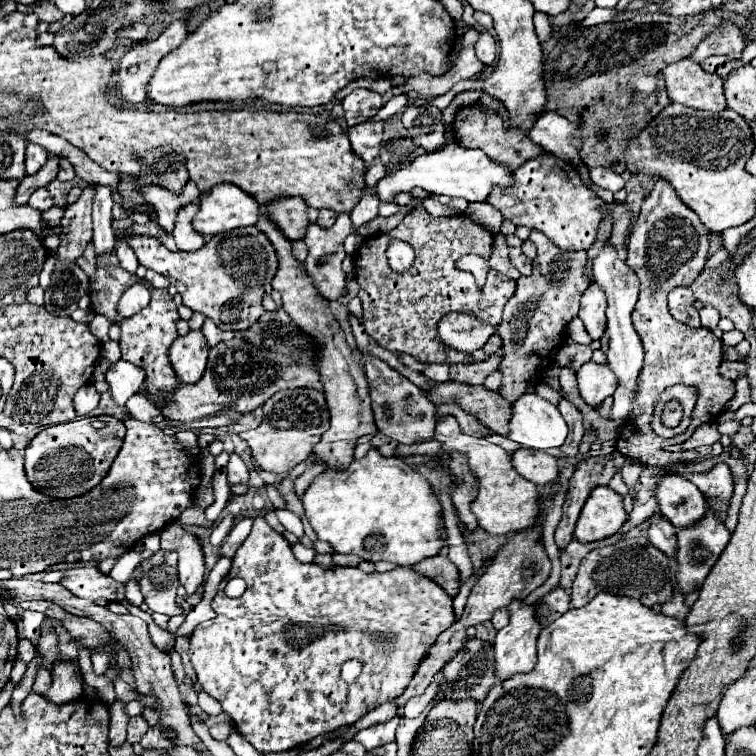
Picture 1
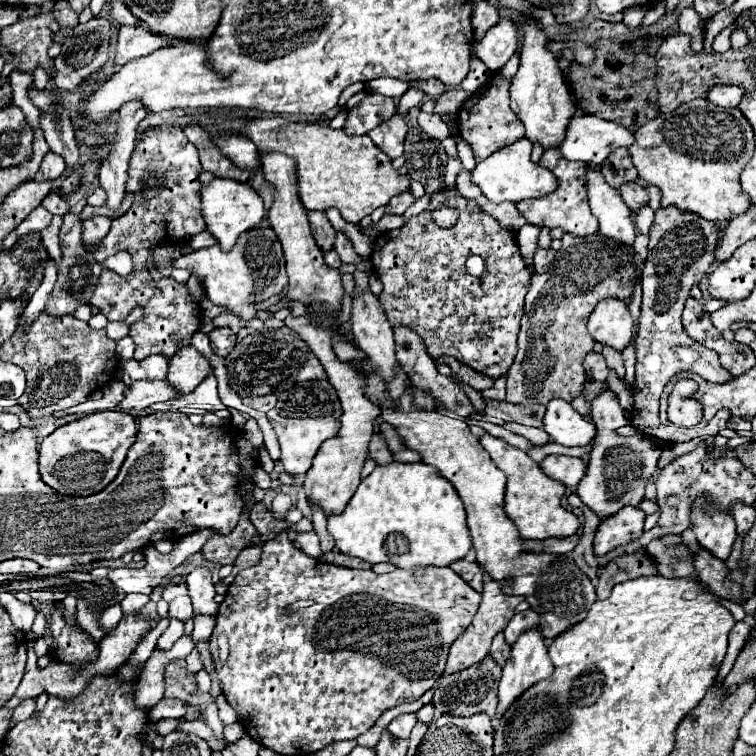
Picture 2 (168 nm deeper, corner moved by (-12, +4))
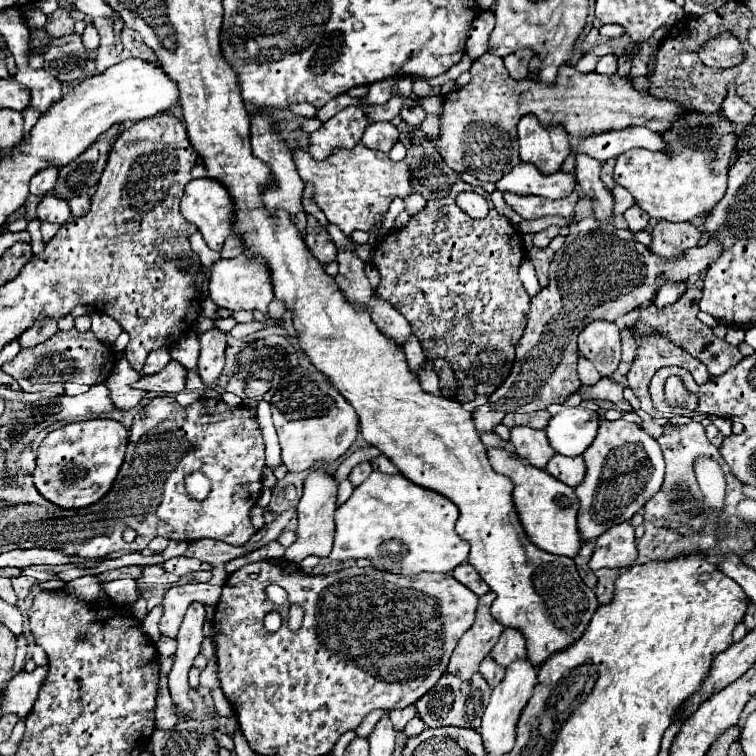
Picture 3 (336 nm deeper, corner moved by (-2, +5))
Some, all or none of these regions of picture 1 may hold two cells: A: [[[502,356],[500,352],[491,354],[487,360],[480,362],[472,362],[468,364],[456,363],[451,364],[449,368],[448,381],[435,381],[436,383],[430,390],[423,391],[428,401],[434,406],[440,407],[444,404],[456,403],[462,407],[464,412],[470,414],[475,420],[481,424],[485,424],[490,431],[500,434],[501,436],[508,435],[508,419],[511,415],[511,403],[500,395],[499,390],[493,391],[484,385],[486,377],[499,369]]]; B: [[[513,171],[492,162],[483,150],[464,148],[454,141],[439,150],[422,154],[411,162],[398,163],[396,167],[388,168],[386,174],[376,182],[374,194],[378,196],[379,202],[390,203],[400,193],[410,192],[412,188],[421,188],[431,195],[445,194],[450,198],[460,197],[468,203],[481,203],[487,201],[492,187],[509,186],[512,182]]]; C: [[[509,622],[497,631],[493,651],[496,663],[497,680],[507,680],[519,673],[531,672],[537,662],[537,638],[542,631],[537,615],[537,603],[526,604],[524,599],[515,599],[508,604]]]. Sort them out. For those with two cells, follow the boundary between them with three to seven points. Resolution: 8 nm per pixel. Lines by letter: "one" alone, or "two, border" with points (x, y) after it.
A: two, border (449, 380), (454, 379), (457, 382), (483, 385)
B: one
C: one

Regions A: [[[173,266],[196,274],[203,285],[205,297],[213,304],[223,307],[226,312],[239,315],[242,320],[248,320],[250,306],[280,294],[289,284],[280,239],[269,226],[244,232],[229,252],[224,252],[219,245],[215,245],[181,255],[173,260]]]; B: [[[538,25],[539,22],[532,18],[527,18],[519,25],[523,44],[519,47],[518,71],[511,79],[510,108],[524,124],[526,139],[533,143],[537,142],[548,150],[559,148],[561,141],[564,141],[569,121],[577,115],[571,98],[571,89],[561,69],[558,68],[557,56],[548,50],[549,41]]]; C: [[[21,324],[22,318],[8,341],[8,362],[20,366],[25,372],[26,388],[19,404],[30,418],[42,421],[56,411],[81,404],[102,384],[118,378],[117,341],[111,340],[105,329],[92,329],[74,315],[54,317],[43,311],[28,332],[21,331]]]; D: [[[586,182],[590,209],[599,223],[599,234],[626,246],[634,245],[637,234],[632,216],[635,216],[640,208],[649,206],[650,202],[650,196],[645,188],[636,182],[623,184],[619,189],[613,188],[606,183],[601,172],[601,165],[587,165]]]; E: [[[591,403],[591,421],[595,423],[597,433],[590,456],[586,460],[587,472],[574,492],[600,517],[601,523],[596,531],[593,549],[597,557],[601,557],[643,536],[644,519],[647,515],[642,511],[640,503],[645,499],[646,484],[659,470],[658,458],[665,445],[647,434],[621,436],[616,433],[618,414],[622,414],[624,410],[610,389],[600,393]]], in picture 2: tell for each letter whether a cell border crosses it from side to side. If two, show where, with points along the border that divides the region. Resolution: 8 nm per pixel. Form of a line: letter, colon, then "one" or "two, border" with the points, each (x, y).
A: one
B: one
C: one
D: two, border (619, 189), (619, 194), (632, 215)
E: two, border (639, 506), (625, 505), (613, 515), (609, 515), (601, 521)

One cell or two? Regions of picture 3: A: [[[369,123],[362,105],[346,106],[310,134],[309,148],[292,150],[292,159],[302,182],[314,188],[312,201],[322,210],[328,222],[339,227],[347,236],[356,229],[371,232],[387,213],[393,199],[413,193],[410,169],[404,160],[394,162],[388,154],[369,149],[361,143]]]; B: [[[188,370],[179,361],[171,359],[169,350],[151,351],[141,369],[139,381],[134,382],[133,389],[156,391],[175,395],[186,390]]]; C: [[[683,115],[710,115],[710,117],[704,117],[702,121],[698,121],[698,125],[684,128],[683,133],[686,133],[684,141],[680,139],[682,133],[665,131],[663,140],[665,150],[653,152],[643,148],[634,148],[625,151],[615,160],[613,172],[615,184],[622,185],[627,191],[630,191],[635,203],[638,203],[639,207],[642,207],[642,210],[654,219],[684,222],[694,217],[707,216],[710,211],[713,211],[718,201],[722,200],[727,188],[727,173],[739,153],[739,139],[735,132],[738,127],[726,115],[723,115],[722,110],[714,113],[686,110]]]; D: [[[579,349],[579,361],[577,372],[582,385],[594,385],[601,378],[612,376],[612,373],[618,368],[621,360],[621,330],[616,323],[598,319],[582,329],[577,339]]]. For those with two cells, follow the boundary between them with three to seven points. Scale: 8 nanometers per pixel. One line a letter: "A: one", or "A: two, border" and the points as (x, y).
A: two, border (360, 142), (349, 148), (335, 147), (322, 159), (316, 159), (308, 148)
B: two, border (171, 359), (157, 372), (141, 375)
C: one
D: two, border (580, 357), (587, 358), (602, 376)

